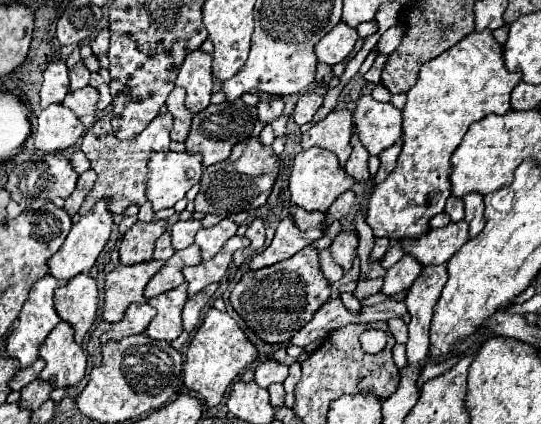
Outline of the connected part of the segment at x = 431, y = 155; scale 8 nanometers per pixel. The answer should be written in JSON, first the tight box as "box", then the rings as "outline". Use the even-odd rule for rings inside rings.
{"box":[366,29,522,239],"outline":[[[490,29],[474,31],[458,41],[450,51],[444,51],[436,59],[422,65],[418,73],[416,85],[408,91],[408,101],[402,109],[404,113],[404,147],[398,157],[396,171],[386,177],[380,185],[374,187],[368,203],[366,223],[372,227],[374,237],[390,237],[390,239],[416,239],[422,231],[428,229],[428,221],[444,211],[444,203],[450,196],[449,176],[452,170],[450,157],[456,147],[462,143],[468,127],[490,113],[506,115],[510,111],[510,93],[520,83],[522,73],[510,73],[502,59],[502,47],[492,37]]]}

